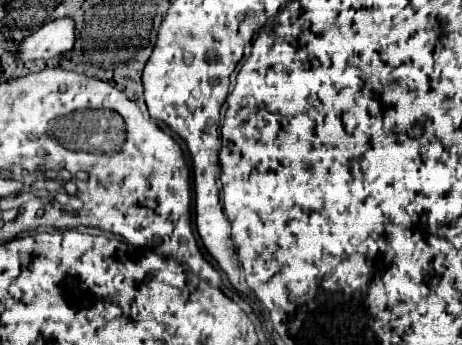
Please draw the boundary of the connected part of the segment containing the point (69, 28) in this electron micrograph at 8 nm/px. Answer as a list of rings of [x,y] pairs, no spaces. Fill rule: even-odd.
[[[59,18],[49,24],[45,24],[41,30],[33,32],[29,38],[25,38],[19,46],[17,60],[29,62],[29,60],[47,60],[53,56],[59,56],[63,52],[73,50],[75,44],[75,22],[73,18]]]

